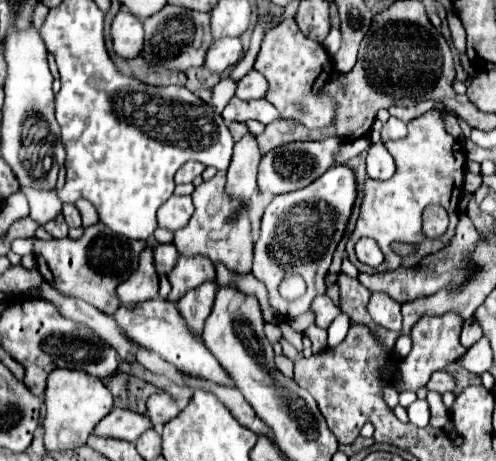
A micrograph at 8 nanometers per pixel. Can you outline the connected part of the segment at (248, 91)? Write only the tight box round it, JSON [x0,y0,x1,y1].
[234,70,268,100]

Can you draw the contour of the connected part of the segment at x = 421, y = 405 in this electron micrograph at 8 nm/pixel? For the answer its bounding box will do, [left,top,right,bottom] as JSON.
[406,400,430,426]

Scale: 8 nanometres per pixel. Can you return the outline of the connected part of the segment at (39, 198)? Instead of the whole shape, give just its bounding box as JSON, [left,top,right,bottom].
[24,188,62,226]

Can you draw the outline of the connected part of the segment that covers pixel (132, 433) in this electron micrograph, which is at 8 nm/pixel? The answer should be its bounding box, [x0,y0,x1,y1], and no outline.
[94,408,154,442]

